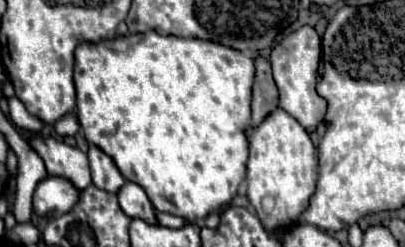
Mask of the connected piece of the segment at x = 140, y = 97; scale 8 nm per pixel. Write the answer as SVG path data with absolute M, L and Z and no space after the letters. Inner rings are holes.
M158 32L146 34L128 34L116 36L114 40L102 40L98 44L82 42L76 48L76 66L74 66L74 84L78 94L76 116L84 130L84 136L90 144L102 148L118 166L126 180L140 184L156 210L168 212L184 218L186 222L200 222L208 214L222 210L232 202L240 182L246 176L248 162L248 130L250 130L250 88L254 82L254 60L234 48L226 48L216 42L198 40L198 38L180 38L180 36L162 36Z

